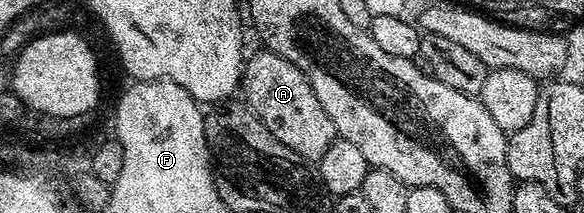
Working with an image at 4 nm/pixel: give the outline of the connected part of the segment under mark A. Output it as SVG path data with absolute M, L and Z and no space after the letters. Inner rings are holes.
M262 48L259 51L259 54L254 54L251 58L249 55L244 62L240 90L241 93L246 93L247 103L245 102L245 105L250 113L262 121L264 128L268 128L268 132L272 132L272 136L276 136L276 140L280 144L284 144L289 150L296 152L299 158L303 160L322 158L324 152L328 152L330 145L336 141L336 131L328 112L324 112L320 100L316 100L316 92L310 87L308 80L300 72L300 68L296 68L296 64L284 60L284 56L274 54L271 50Z

